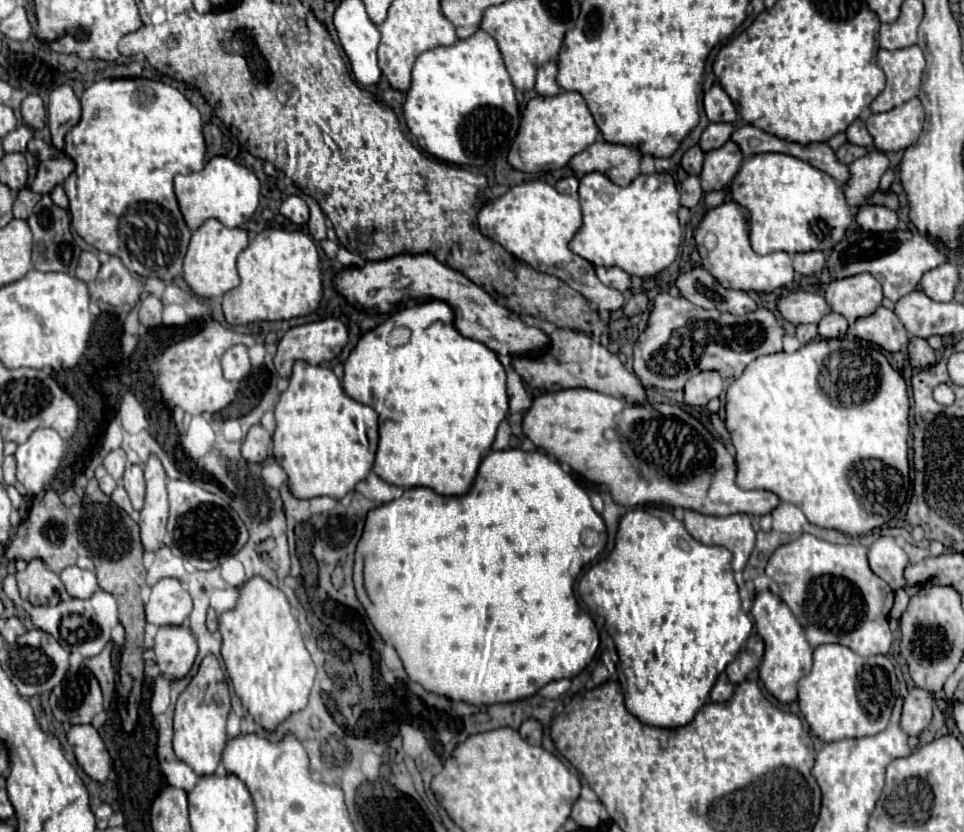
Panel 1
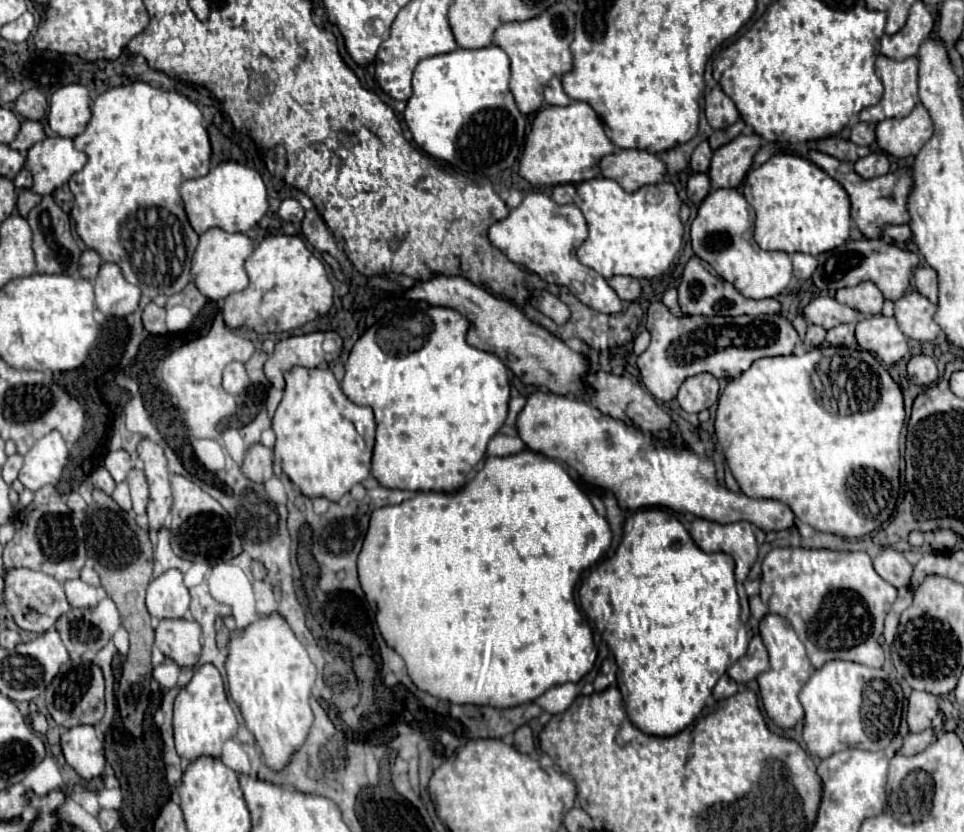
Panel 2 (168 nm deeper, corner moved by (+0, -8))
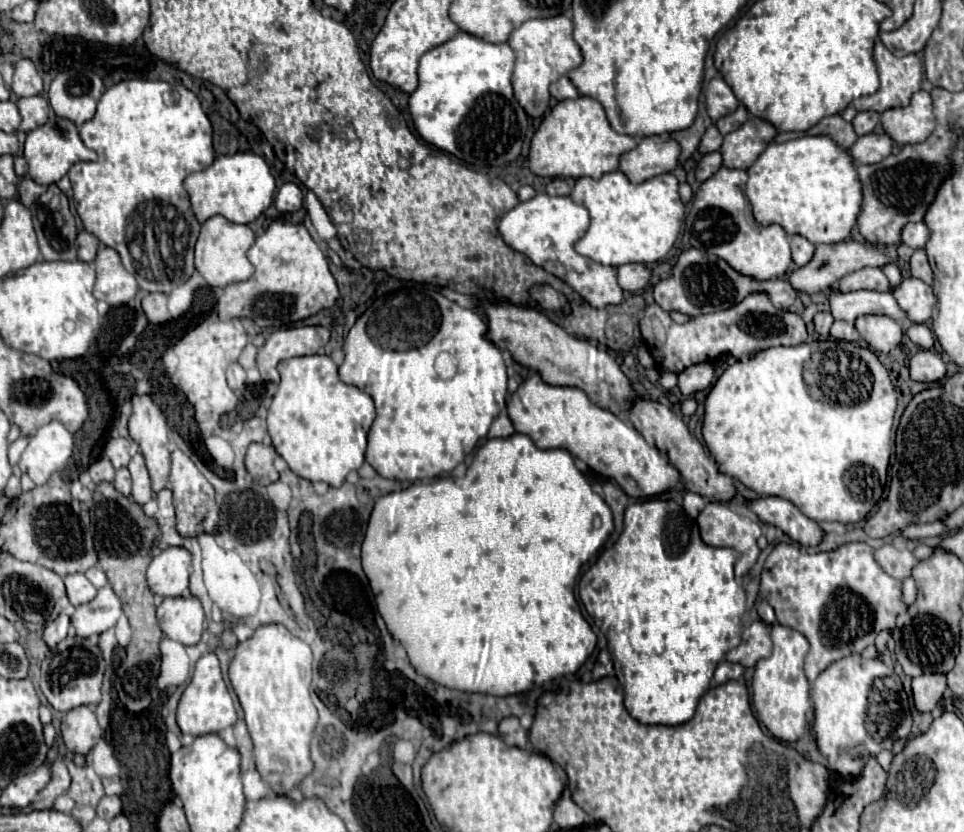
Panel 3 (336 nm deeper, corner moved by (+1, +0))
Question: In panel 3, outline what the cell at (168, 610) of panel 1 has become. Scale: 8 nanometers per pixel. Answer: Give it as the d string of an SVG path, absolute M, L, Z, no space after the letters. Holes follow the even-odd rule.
M170 547L160 551L148 571L148 587L160 597L184 597L188 591L188 565L190 553L182 547Z

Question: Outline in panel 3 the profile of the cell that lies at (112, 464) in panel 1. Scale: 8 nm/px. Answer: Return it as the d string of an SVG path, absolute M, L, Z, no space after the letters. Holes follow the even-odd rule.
M116 437L116 439L110 439L106 443L106 457L112 461L112 465L116 469L120 467L126 467L130 463L130 453L128 453L128 439L124 437Z

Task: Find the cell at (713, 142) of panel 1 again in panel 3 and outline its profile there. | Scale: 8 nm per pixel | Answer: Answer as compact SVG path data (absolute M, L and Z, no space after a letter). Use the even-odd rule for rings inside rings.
M740 105L734 113L730 113L730 115L722 117L722 119L718 119L714 125L718 127L718 131L720 131L722 135L728 135L730 131L738 129L746 119L748 119L748 111L746 111L746 107L744 107L744 105Z

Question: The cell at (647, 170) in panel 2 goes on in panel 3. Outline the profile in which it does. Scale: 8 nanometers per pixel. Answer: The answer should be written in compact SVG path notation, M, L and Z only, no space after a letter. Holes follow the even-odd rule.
M658 135L642 139L632 151L620 155L620 171L632 181L642 183L654 175L670 173L678 165L680 147L676 141L662 141Z

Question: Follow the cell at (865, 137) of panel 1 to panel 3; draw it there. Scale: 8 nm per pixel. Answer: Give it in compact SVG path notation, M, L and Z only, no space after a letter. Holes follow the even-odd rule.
M864 111L864 113L858 113L856 117L854 117L854 121L852 121L852 125L854 125L854 131L856 131L856 135L868 135L868 133L872 133L874 131L874 127L878 125L878 121L880 121L880 115L876 113L876 111Z

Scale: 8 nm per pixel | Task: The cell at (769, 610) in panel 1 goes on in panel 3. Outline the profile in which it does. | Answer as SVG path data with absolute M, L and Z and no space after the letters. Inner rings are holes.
M772 623L770 637L774 643L774 651L770 657L760 659L756 663L754 681L752 681L752 701L760 721L768 727L768 731L782 741L796 741L802 737L806 727L806 711L810 709L810 683L804 673L804 659L808 653L808 639L786 625Z

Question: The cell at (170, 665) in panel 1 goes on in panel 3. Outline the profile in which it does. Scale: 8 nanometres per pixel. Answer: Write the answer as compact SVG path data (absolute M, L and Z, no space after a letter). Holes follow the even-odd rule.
M196 597L164 599L158 607L158 623L166 637L182 645L196 645L204 629L204 611Z

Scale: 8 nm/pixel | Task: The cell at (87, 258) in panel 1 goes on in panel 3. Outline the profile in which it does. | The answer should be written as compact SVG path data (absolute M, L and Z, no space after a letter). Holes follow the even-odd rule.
M82 231L82 233L78 233L76 243L78 243L78 259L84 261L84 263L90 263L96 257L96 251L100 247L100 241L94 235Z

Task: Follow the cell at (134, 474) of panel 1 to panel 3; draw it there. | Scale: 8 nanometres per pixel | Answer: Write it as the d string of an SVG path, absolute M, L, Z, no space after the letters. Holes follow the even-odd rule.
M136 453L130 459L130 475L132 475L132 499L138 505L144 505L152 499L152 487L150 487L150 477L148 477L148 469L144 465L144 457L140 453Z

